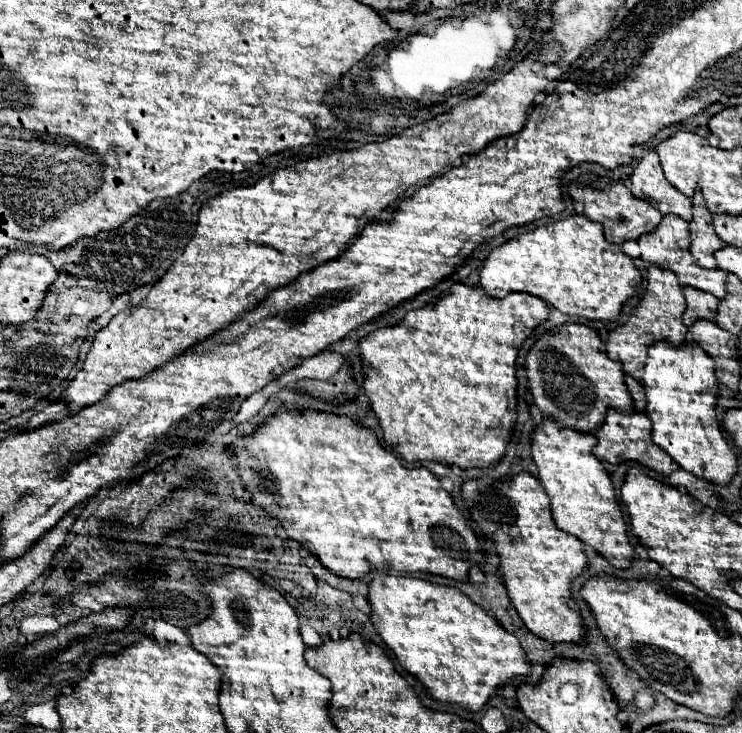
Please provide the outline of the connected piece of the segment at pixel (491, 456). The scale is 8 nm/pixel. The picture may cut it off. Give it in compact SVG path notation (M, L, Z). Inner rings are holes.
M453 284L451 292L445 298L439 298L435 306L413 310L411 312L411 320L401 320L401 324L397 324L393 328L391 326L379 328L377 332L373 332L365 340L361 340L359 346L361 346L361 356L363 356L363 368L365 368L365 394L371 400L371 408L373 408L375 416L379 418L385 442L390 447L394 446L397 454L401 454L407 462L429 460L429 462L459 466L463 470L469 470L469 468L491 468L491 466L499 464L501 458L505 456L507 442L509 442L513 426L517 422L517 374L515 374L517 354L519 354L523 342L547 318L549 318L549 306L541 298L535 298L531 294L513 292L513 294L507 294L503 300L497 300L497 298L487 296L481 288L465 286L465 284Z

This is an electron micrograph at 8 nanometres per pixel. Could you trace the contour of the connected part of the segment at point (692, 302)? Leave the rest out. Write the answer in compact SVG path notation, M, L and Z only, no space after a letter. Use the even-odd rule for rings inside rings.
M683 288L685 300L687 300L687 310L683 314L683 324L691 326L697 320L711 320L717 316L719 300L713 298L713 294L705 294L701 290L693 288Z

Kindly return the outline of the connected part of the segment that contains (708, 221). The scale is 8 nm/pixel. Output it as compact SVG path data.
M693 206L691 226L691 256L701 268L719 268L713 254L725 246L713 230L713 216L705 206Z

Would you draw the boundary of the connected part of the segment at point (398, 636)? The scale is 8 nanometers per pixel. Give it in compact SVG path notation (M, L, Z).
M387 576L381 582L369 584L369 604L373 610L373 626L383 642L395 652L399 664L415 676L437 702L457 704L469 712L481 712L487 700L511 678L527 676L531 672L531 660L517 638L453 586L439 586L419 578Z

